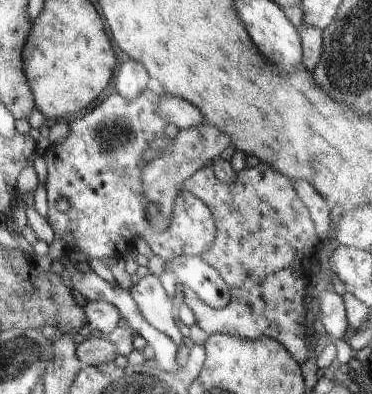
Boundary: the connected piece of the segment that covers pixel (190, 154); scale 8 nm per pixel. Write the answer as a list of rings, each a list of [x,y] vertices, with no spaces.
[[[201,123],[199,127],[179,130],[173,144],[162,149],[159,157],[147,162],[146,170],[142,173],[142,184],[147,198],[146,215],[150,224],[158,231],[165,230],[172,217],[172,209],[179,192],[186,188],[185,181],[203,166],[210,165],[215,158],[231,144],[231,137],[219,131],[209,123]]]

